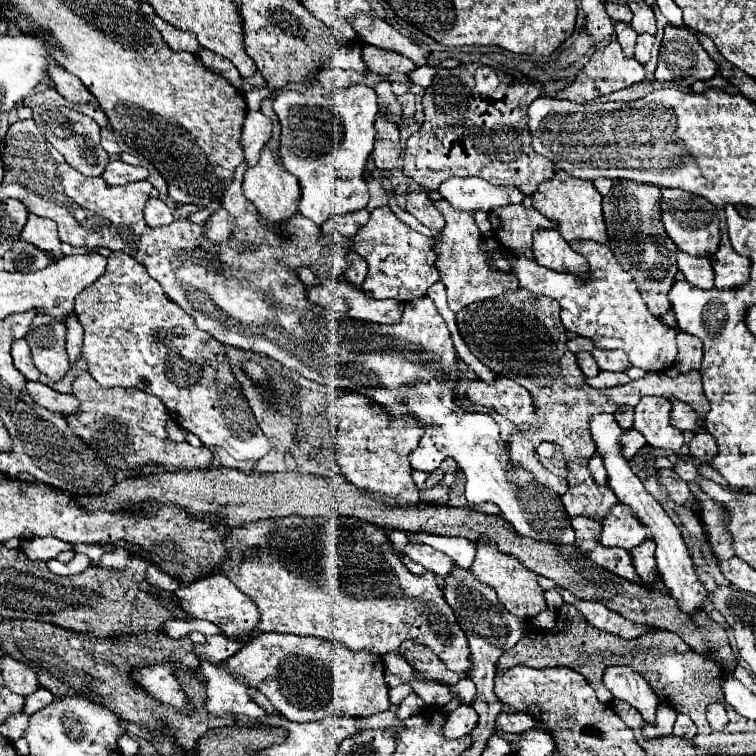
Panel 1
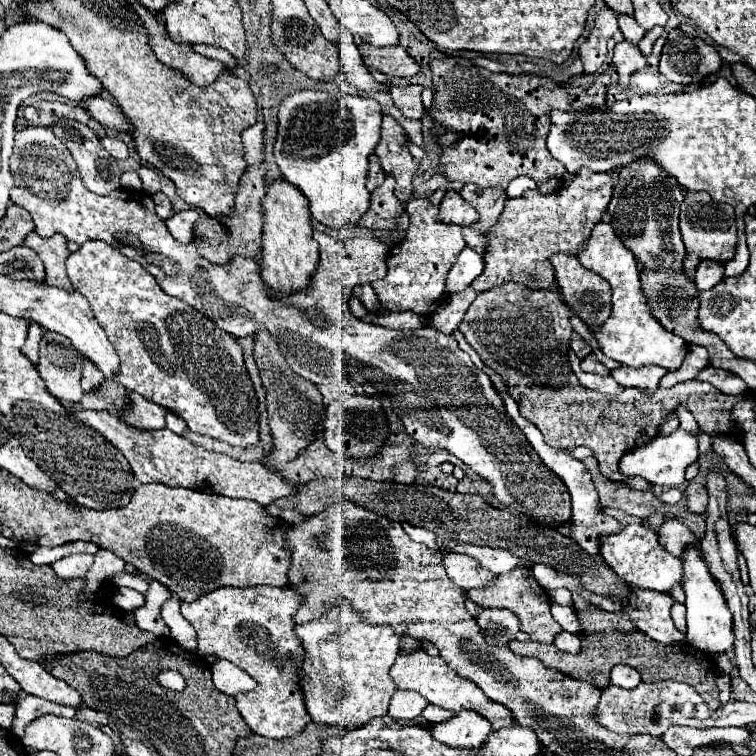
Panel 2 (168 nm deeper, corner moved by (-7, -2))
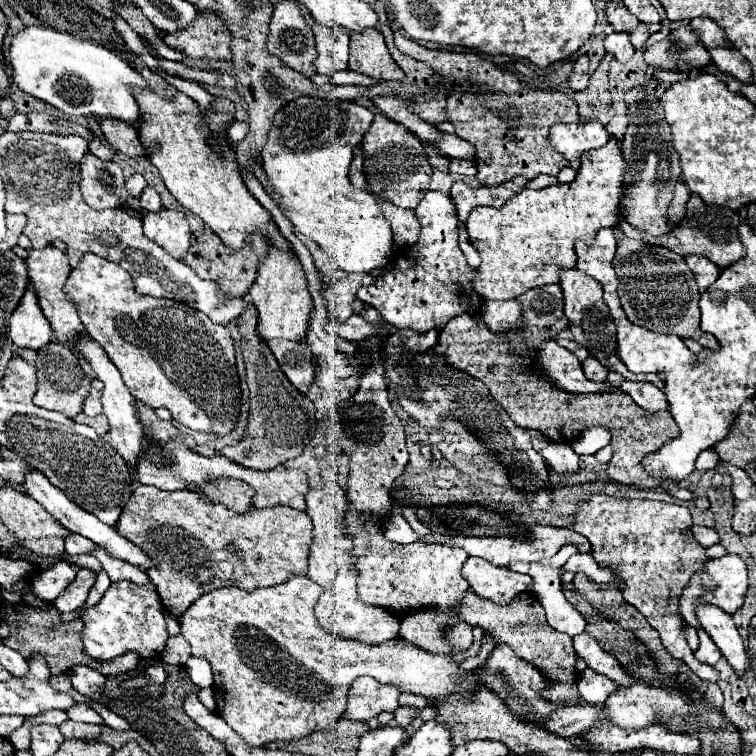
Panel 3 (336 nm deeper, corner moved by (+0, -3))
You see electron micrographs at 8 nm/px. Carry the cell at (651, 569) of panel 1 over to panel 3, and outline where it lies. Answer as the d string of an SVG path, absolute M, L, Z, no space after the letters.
M691 527L689 529L689 535L695 537L695 541L699 545L703 545L703 547L711 547L711 545L719 543L719 535L711 527Z

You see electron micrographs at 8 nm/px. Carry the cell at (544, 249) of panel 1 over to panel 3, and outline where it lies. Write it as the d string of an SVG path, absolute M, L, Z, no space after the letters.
M561 269L559 279L561 279L559 285L563 291L563 301L565 301L565 315L569 319L573 339L605 365L607 355L615 353L615 323L611 323L609 309L603 301L601 283L593 281L587 275L581 275L581 271L577 269Z

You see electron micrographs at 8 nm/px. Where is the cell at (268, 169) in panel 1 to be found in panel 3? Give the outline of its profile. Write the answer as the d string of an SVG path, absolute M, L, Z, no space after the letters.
M267 243L267 255L259 263L257 279L249 289L249 297L259 313L257 329L263 341L269 341L273 337L299 341L305 337L311 309L313 309L313 297L309 293L307 275L303 271L303 265L299 257L293 255L293 251L285 251L285 249L279 249Z

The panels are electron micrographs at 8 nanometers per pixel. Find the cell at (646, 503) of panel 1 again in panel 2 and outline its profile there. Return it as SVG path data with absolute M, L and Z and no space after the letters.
M696 546L688 548L682 556L684 564L684 592L686 592L686 620L688 620L688 632L686 632L686 642L706 654L718 654L718 652L728 652L734 648L734 630L732 630L732 612L726 606L724 594L720 586L714 582L710 576L704 560L700 558L700 552Z

